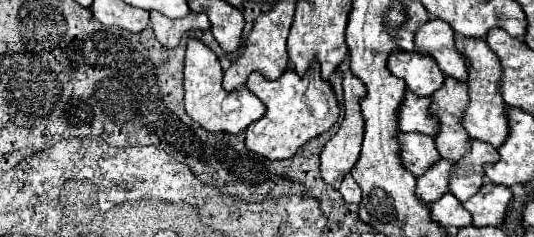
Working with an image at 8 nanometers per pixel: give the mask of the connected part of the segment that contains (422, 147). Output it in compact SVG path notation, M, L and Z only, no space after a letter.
M397 133L397 141L401 145L399 157L405 169L409 169L415 177L423 173L425 167L433 165L441 159L433 145L433 137L417 135L417 133Z

